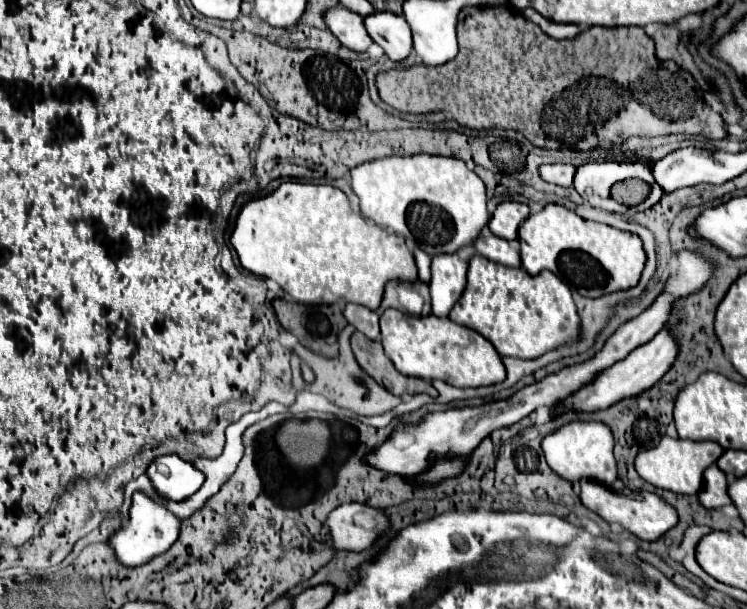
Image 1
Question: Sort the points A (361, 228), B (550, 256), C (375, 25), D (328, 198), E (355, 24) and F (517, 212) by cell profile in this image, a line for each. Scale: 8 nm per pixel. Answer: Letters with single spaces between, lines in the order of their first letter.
A D
B
C
E
F

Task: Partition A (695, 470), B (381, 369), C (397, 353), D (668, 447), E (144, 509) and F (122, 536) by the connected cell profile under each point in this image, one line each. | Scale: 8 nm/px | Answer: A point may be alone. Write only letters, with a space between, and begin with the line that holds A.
A D
B
C
E F

